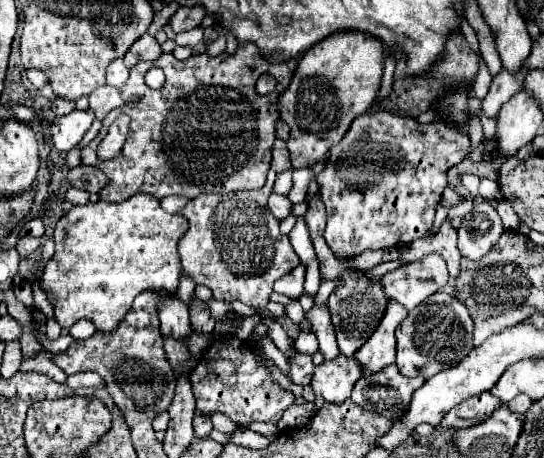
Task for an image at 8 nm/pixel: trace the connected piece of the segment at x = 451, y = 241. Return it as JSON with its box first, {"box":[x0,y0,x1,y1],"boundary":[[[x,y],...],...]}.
{"box":[400,220,460,278],"boundary":[[[446,220],[438,234],[432,236],[432,238],[426,238],[426,240],[418,240],[418,242],[412,242],[410,248],[402,248],[400,250],[400,258],[404,262],[414,262],[418,258],[422,258],[422,254],[430,254],[430,252],[436,252],[440,254],[446,262],[448,262],[448,272],[452,278],[458,276],[460,272],[460,252],[456,248],[456,230],[450,226],[450,222]]]}

